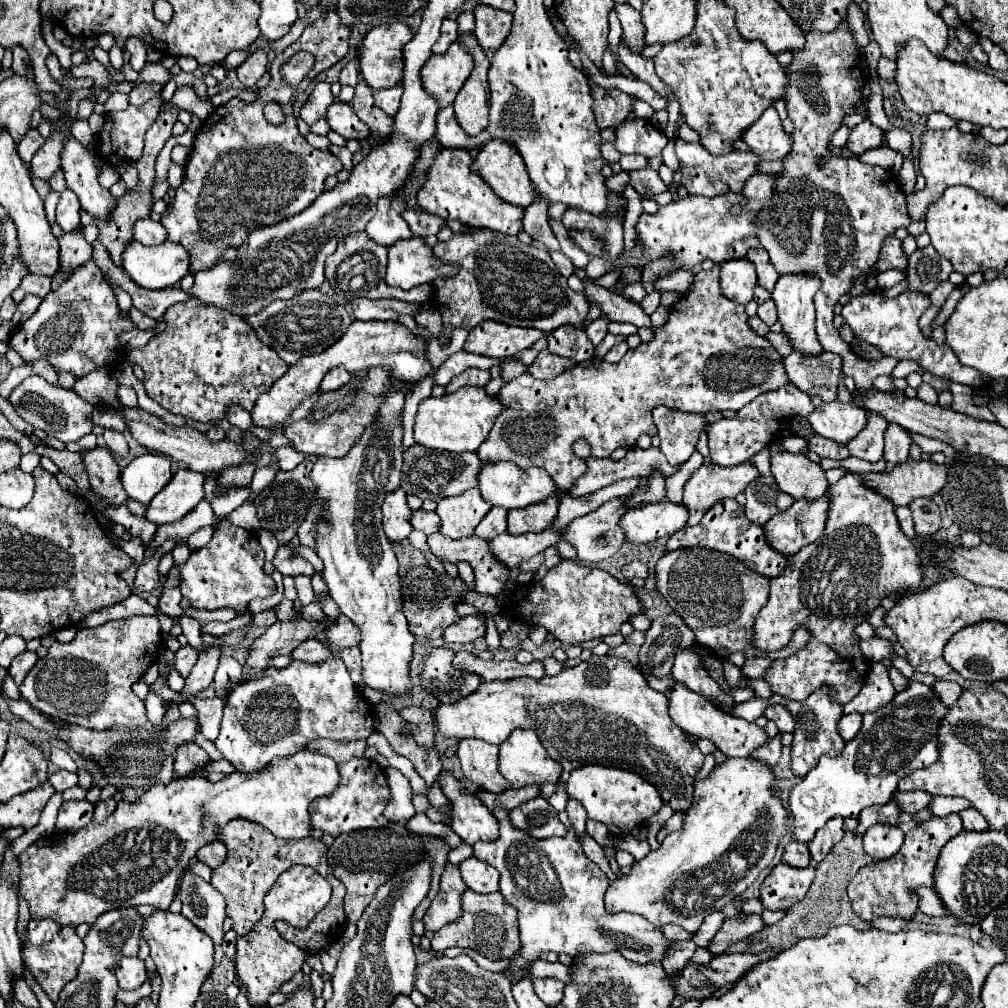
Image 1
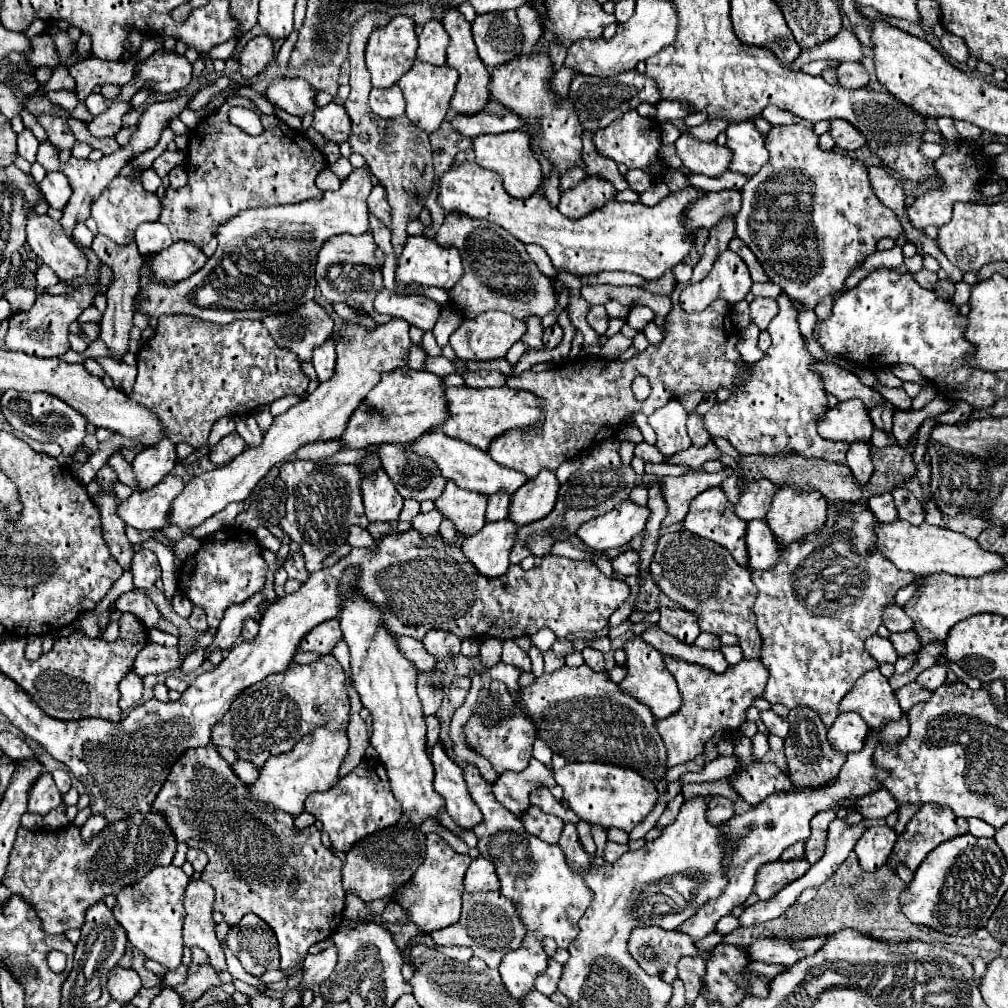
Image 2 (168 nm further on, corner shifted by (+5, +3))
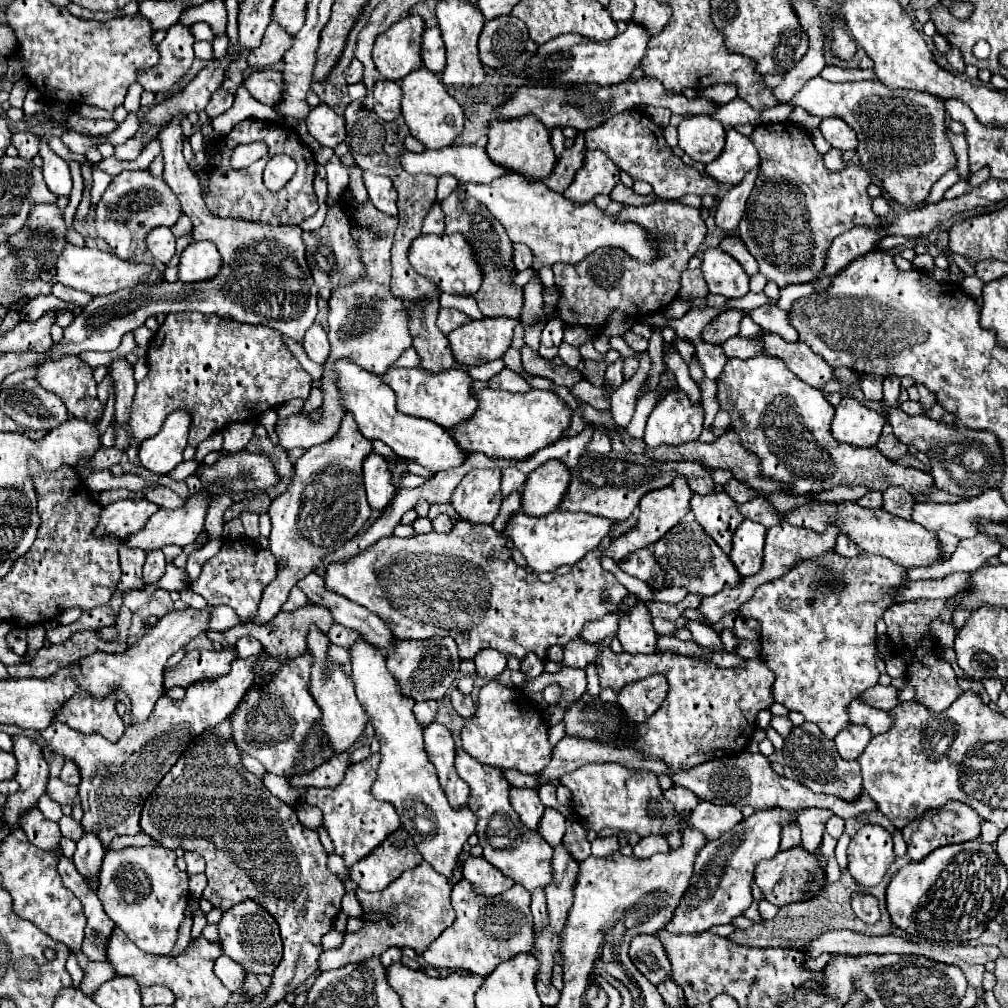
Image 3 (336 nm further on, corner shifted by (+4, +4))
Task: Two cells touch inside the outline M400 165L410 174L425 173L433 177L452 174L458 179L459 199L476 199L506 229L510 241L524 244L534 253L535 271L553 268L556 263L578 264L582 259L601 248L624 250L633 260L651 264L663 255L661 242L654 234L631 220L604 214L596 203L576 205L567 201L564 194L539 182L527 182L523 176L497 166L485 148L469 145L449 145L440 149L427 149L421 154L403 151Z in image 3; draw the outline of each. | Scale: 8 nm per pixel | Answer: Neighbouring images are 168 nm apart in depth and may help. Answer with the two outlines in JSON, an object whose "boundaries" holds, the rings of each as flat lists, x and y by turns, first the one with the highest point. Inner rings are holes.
{"boundaries":[[[449,145,448,147,440,149,427,149,421,154,403,151,403,154,399,157,399,161,400,165,403,166,403,169,410,174,425,173,433,177,452,174,459,182,466,183,487,183,494,181,495,178,505,177,505,174,509,173,508,168,497,166,497,163,493,162,493,159,489,157,484,147,482,148,476,145]],[[514,172,487,183,459,182,459,199,476,199,506,229,510,241,524,244,534,253,532,267,535,271,553,268,556,263,578,264,582,259,601,248,624,250,633,260,651,264,663,255,661,242,654,234,631,220,604,214,596,203,576,205,567,201,564,194,539,182,527,182]]]}

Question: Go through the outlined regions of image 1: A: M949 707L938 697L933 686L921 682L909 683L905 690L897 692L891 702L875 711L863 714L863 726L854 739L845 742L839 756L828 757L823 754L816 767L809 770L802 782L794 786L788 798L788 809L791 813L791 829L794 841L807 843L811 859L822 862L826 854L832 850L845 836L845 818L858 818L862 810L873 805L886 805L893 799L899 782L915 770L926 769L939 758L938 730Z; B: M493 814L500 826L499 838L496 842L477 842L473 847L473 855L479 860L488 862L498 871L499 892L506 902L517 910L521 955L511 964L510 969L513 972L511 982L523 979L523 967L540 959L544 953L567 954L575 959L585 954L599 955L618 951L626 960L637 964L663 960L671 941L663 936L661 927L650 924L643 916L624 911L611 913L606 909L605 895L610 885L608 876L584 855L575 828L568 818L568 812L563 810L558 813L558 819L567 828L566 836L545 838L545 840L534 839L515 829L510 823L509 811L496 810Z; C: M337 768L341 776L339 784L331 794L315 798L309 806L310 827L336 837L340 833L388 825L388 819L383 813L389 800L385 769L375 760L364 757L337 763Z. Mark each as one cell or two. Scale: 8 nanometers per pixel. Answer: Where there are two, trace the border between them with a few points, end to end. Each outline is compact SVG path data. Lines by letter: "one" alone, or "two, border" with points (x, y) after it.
A: two, border (842, 819), (839, 816), (832, 817), (813, 834), (807, 843)
B: one
C: one

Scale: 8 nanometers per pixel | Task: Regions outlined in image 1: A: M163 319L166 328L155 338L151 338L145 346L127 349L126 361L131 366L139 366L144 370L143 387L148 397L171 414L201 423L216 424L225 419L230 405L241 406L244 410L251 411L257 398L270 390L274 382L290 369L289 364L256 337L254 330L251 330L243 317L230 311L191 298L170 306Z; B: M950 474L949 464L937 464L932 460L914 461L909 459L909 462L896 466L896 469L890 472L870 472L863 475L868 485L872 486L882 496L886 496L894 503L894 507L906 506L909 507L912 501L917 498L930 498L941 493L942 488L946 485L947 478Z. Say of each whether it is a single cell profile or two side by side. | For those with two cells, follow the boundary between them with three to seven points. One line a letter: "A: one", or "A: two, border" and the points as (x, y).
A: one
B: one

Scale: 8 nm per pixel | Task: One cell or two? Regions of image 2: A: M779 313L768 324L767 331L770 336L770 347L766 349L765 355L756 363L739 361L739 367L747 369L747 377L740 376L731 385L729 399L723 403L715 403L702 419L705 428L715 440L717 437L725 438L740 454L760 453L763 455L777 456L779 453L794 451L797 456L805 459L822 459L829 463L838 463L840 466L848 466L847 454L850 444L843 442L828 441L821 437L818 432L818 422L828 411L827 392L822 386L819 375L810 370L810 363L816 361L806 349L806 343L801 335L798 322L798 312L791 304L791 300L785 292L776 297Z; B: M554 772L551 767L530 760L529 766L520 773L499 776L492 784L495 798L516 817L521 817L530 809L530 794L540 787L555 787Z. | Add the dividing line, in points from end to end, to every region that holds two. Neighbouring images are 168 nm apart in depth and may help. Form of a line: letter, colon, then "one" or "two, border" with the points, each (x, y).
A: one
B: one

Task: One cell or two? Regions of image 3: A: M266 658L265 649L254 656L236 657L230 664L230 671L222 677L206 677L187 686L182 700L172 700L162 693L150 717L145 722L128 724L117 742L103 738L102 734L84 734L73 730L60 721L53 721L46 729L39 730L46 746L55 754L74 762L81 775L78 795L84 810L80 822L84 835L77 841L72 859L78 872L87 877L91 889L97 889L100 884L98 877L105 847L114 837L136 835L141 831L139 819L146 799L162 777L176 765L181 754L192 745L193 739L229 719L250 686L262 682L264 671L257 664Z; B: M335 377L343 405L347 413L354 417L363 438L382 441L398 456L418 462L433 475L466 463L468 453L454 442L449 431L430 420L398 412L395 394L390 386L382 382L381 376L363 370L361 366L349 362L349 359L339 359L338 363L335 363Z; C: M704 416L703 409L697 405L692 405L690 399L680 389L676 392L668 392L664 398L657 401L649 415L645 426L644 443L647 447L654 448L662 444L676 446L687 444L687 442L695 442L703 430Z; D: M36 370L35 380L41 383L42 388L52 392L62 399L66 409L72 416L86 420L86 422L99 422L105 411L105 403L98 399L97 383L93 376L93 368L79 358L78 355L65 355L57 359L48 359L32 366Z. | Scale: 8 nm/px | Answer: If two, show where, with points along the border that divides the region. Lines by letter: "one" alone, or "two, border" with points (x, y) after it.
A: two, border (84, 833), (93, 832), (105, 846)
B: one
C: one
D: one

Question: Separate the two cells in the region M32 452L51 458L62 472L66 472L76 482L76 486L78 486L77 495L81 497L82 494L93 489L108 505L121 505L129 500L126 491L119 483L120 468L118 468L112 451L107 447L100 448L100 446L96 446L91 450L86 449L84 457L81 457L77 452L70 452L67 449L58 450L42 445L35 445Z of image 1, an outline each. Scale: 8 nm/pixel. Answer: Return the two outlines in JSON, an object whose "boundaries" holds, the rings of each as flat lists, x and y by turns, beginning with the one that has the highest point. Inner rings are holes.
{"boundaries":[[[35,445,32,452,51,458,62,472,66,472,76,482,76,486,78,486,77,495,82,497,82,494,92,489,89,483,90,478,88,478,79,453,70,452,67,449,48,448,42,445]],[[96,446,86,449,82,462,90,478,90,486,108,505,121,505,129,500,119,483,120,468,109,448]]]}

